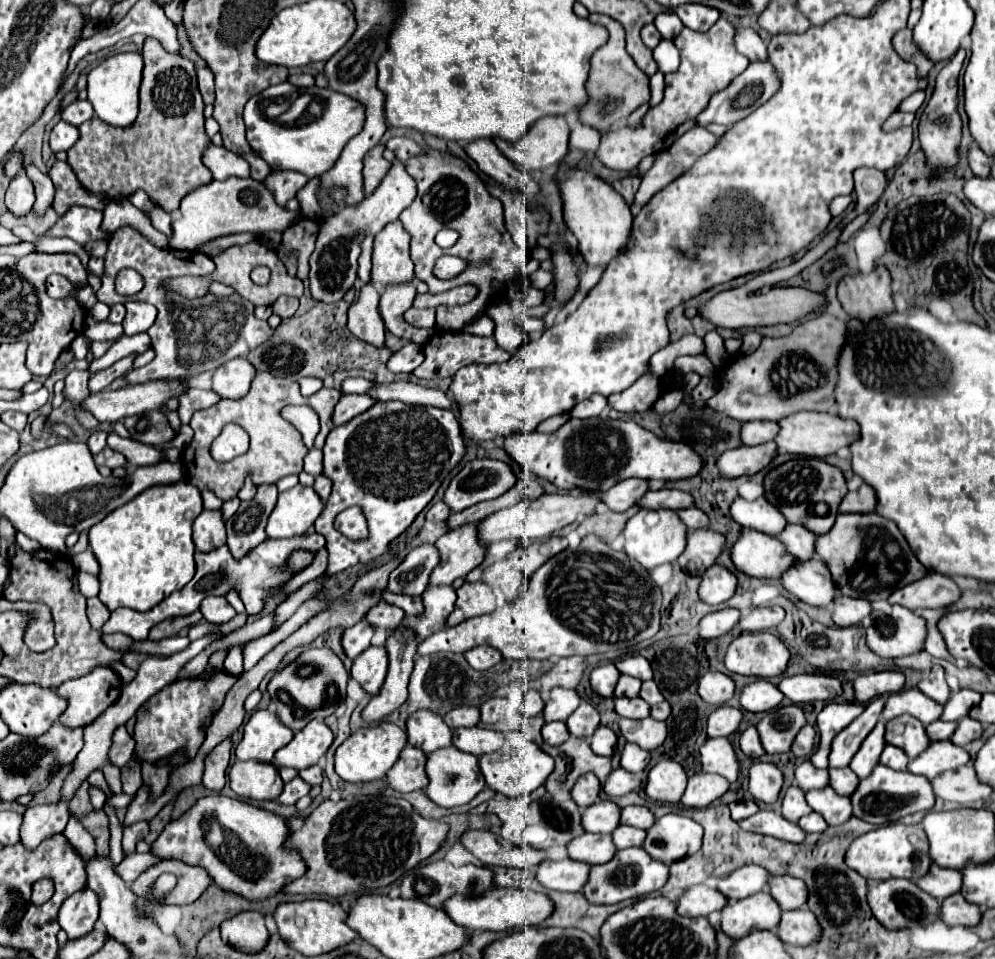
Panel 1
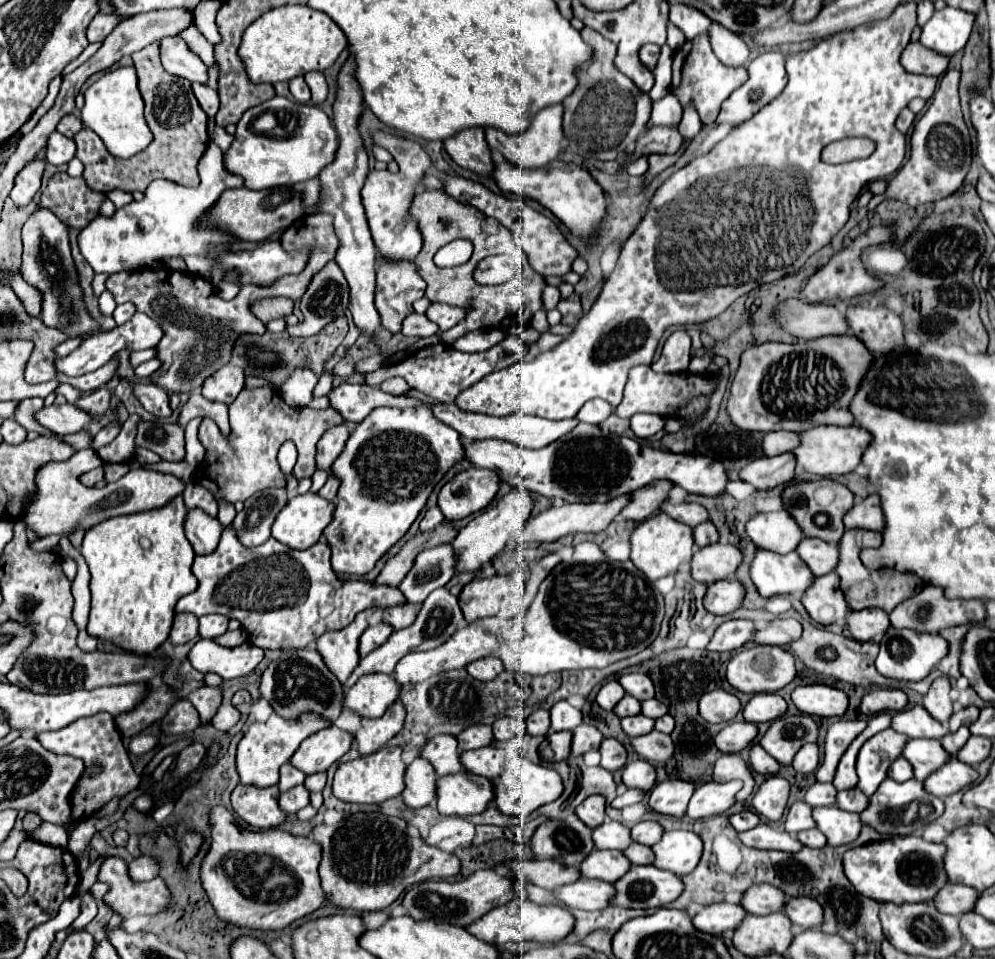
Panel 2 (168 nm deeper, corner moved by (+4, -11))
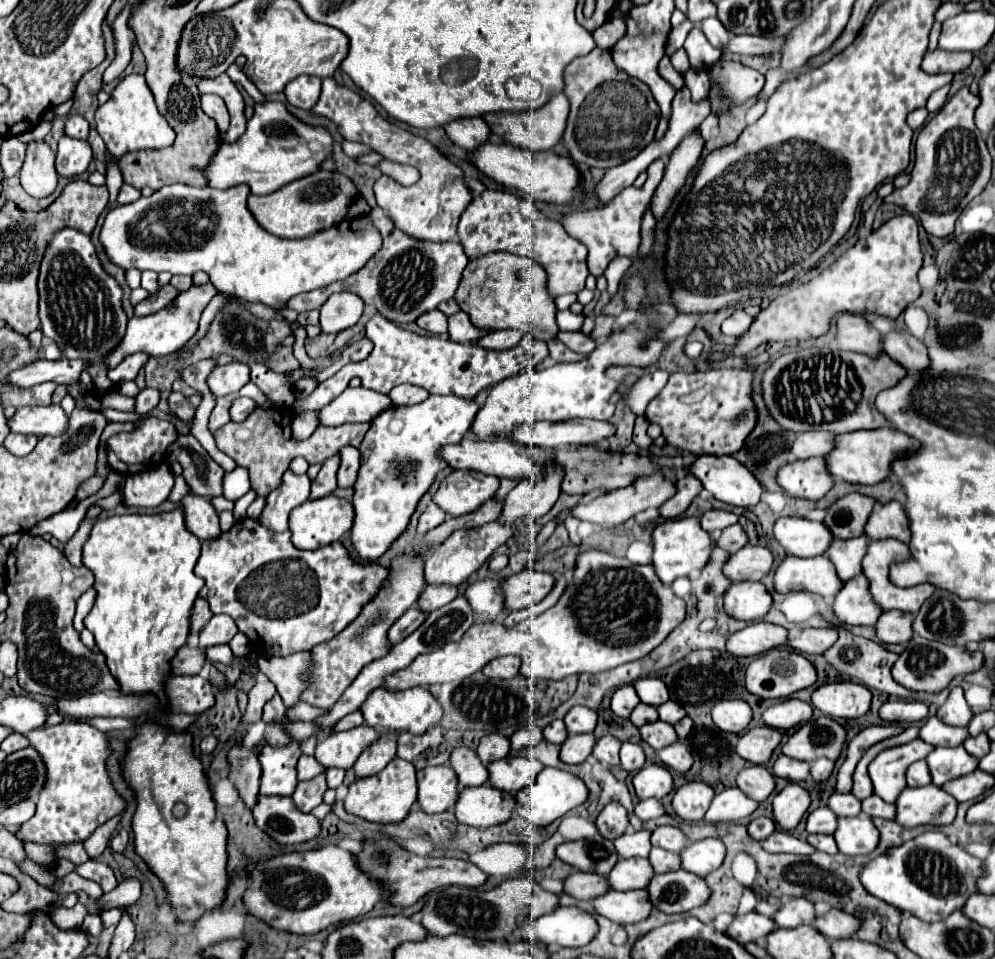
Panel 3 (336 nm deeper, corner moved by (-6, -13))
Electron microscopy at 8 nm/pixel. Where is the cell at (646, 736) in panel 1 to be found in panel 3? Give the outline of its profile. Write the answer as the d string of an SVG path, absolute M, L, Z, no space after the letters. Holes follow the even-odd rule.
M674 743L674 745L660 749L658 757L668 769L678 771L678 773L686 773L692 767L692 755L684 743Z

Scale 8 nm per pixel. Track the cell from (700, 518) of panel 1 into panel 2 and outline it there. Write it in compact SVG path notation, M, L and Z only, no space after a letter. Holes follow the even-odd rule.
M704 521L704 523L696 525L692 531L694 531L694 543L698 547L704 547L704 545L710 545L710 543L718 541L718 531L710 521Z

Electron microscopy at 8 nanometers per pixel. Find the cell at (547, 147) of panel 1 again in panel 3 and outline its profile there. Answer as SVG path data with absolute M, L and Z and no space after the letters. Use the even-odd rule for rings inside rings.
M562 93L562 95L554 95L538 111L524 111L522 115L514 115L512 111L508 111L508 113L506 111L498 111L498 113L484 115L482 119L488 123L492 133L498 135L506 143L514 143L514 145L526 147L530 151L548 151L562 139L562 133L564 133L564 127L566 127L566 119L568 119L568 111L570 111L568 99Z

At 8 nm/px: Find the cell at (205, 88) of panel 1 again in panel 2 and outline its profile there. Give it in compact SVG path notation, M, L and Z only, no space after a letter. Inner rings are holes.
M192 83L192 91L194 91L194 95L196 95L200 107L206 111L206 115L208 115L210 121L212 121L214 115L216 115L216 111L218 111L218 105L220 105L218 93L216 93L212 87L200 85L200 83Z

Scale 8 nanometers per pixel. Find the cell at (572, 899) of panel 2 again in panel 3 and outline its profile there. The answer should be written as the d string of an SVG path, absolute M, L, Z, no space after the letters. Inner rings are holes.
M608 891L606 895L592 901L596 911L618 925L640 923L650 915L654 905L650 903L648 891Z

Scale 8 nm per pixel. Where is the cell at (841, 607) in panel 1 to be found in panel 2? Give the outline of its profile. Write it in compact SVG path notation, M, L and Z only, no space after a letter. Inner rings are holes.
M882 609L850 611L846 623L856 641L870 641L874 635L882 635L890 627L890 619Z

